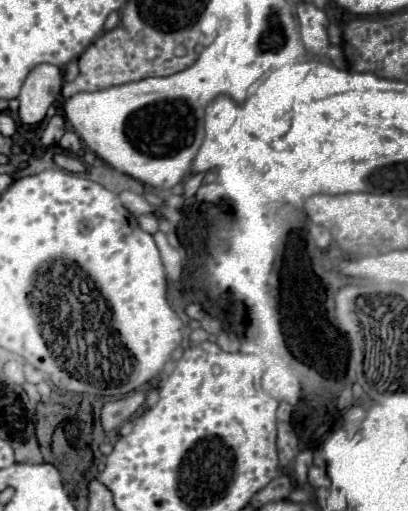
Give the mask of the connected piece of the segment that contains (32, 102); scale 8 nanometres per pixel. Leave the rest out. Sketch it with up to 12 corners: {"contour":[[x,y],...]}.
{"contour":[[38,64],[24,80],[18,116],[44,120],[62,88],[62,70]]}

